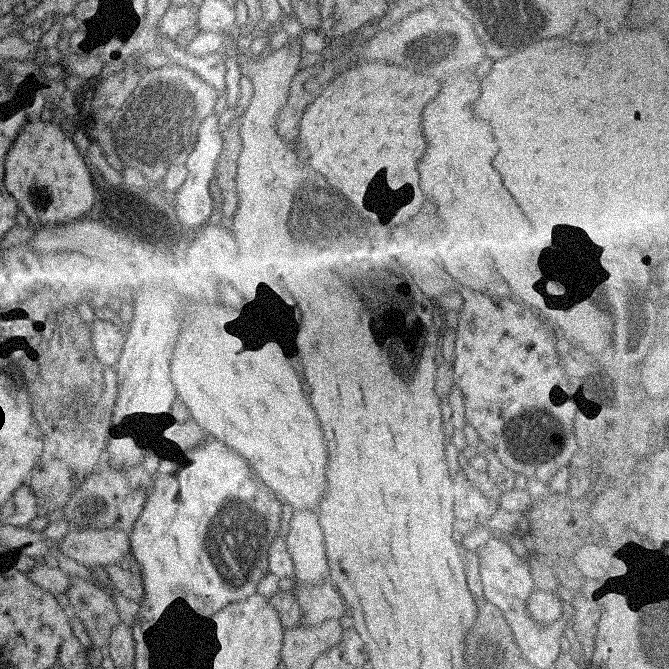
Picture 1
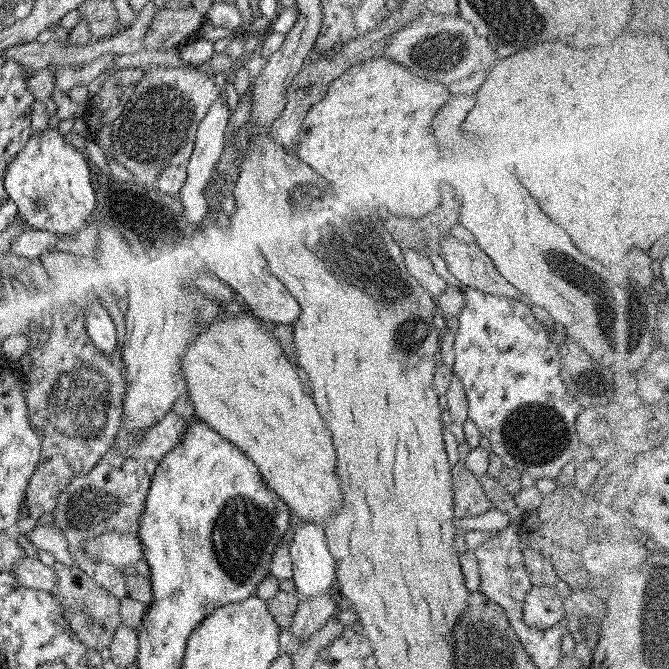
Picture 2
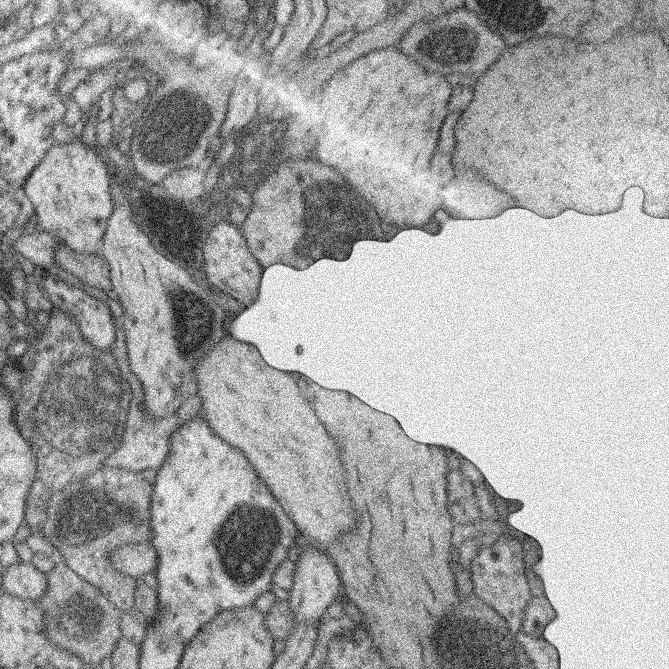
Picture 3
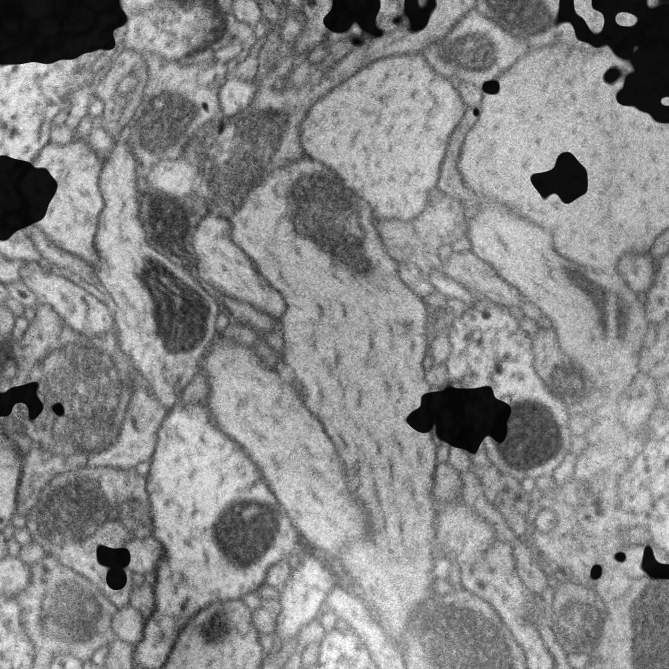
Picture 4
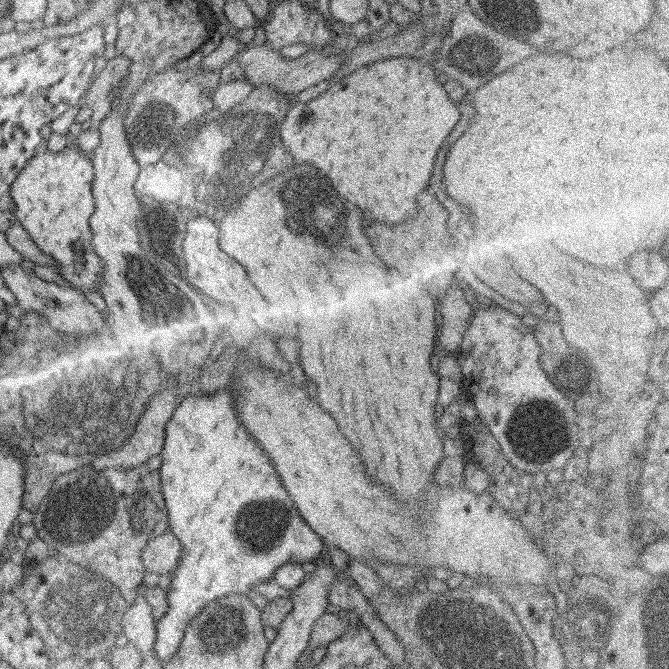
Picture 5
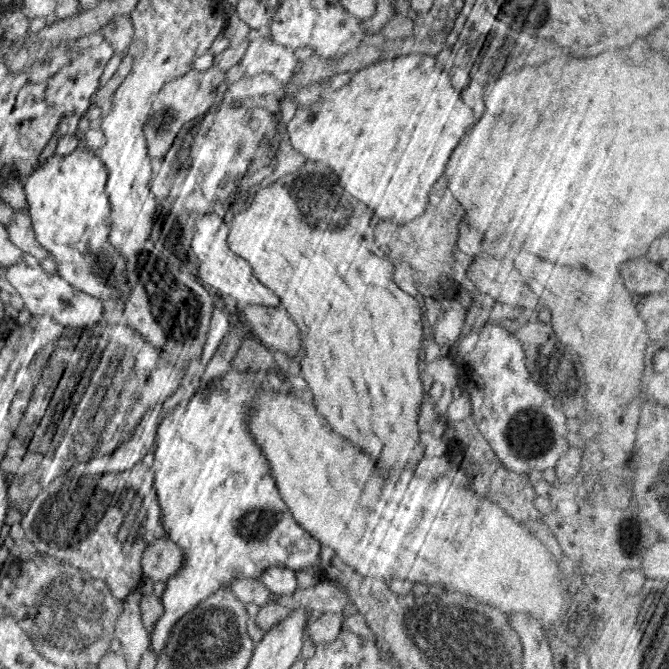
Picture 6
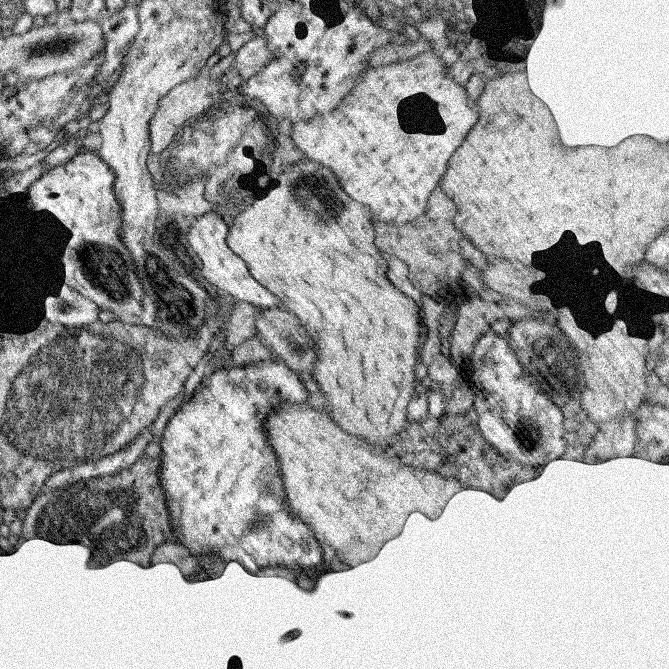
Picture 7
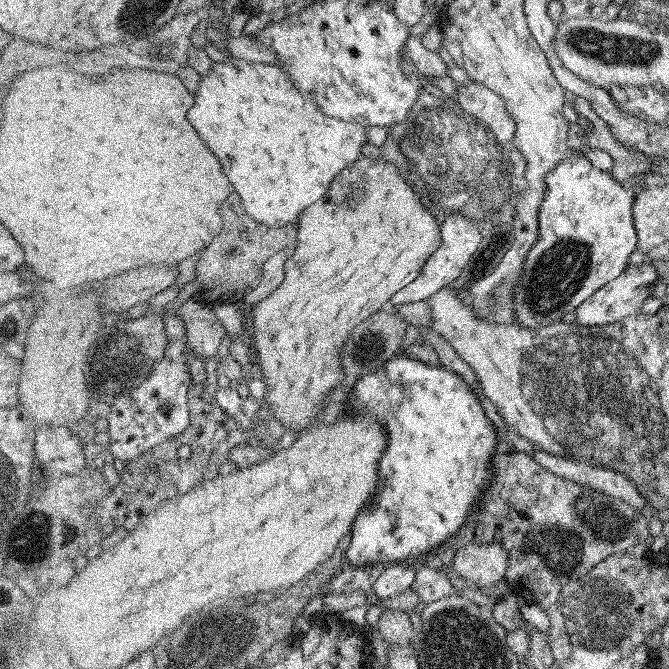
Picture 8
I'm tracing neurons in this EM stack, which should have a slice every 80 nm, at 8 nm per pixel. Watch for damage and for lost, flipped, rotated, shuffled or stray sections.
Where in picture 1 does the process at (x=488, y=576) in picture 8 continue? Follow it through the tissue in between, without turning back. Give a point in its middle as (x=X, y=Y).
(x=93, y=547)

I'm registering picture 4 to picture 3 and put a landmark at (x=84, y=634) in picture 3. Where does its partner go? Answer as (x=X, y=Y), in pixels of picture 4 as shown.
(x=75, y=628)

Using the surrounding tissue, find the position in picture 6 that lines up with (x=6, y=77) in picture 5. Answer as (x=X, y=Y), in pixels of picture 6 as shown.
(x=16, y=74)

